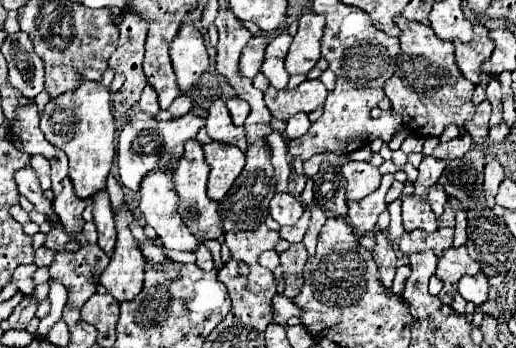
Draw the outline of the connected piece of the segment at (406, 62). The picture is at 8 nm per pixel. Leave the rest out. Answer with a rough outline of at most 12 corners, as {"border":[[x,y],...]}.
{"border":[[405,17],[383,89],[423,139],[475,113],[453,43]]}

